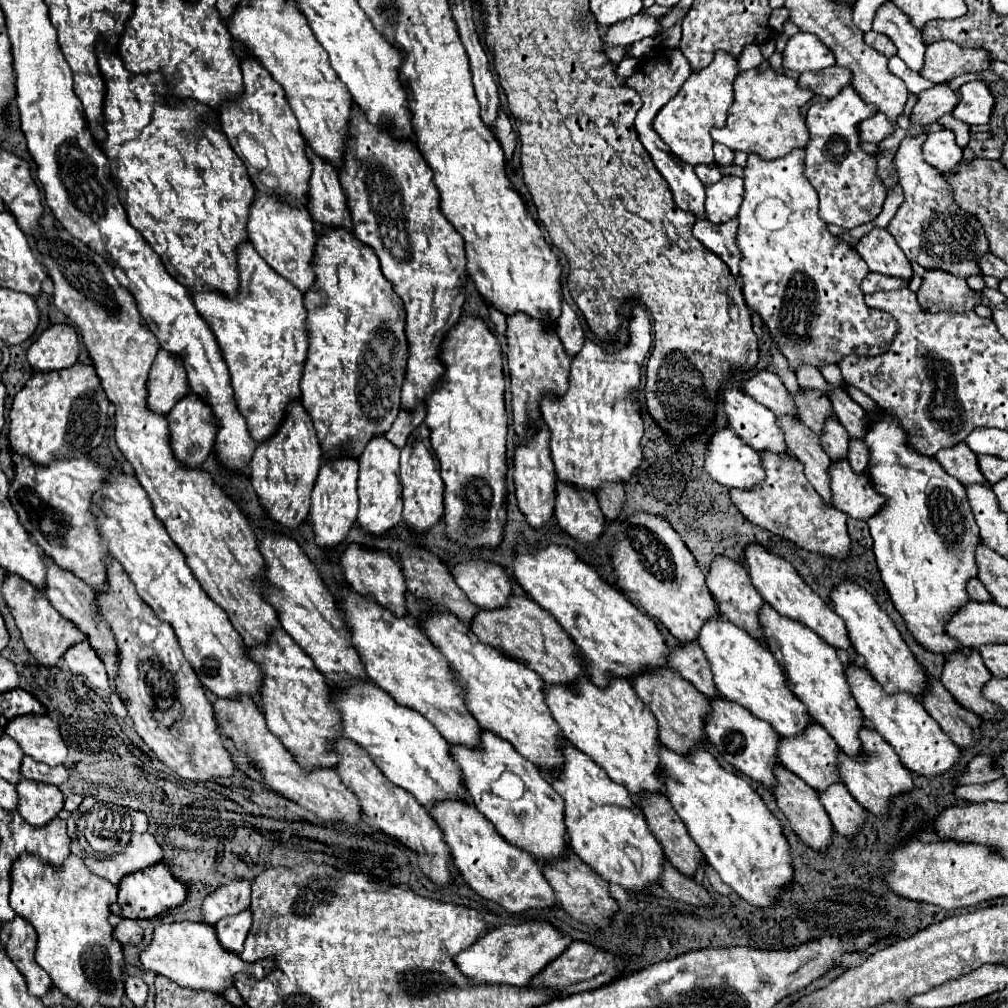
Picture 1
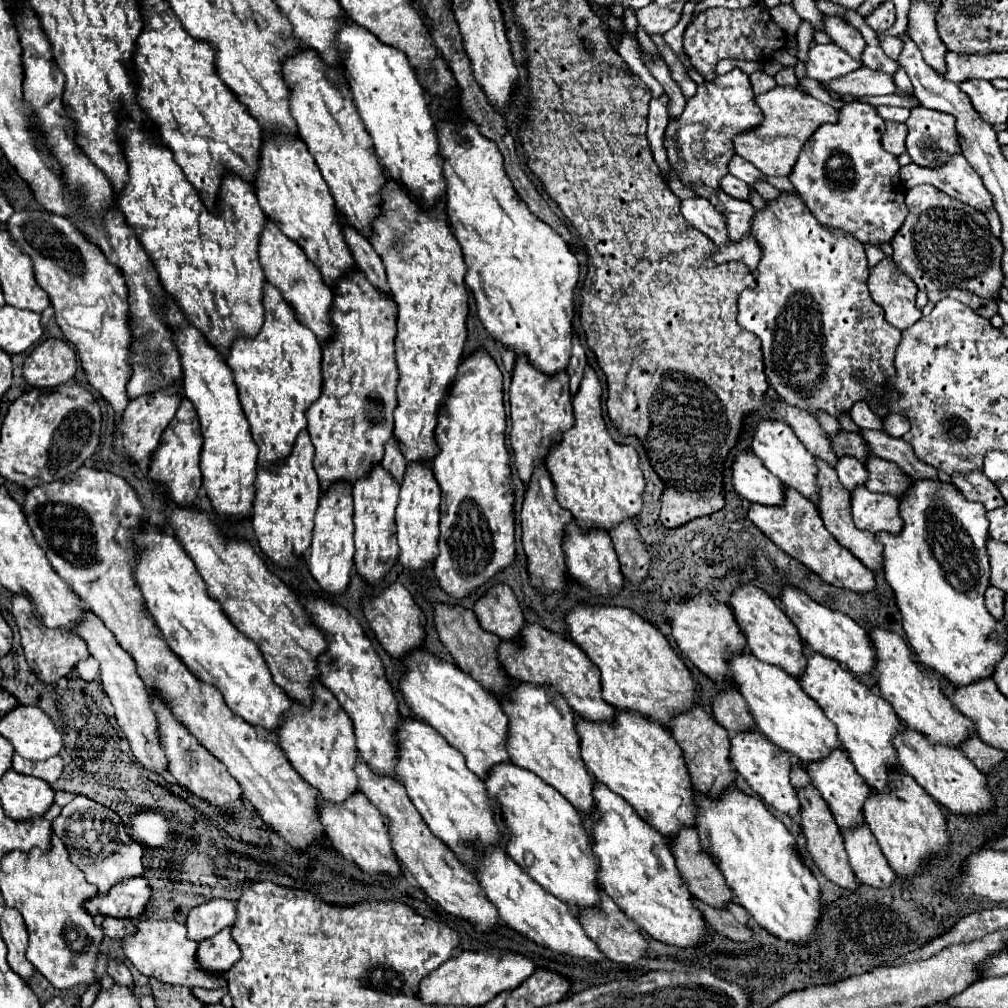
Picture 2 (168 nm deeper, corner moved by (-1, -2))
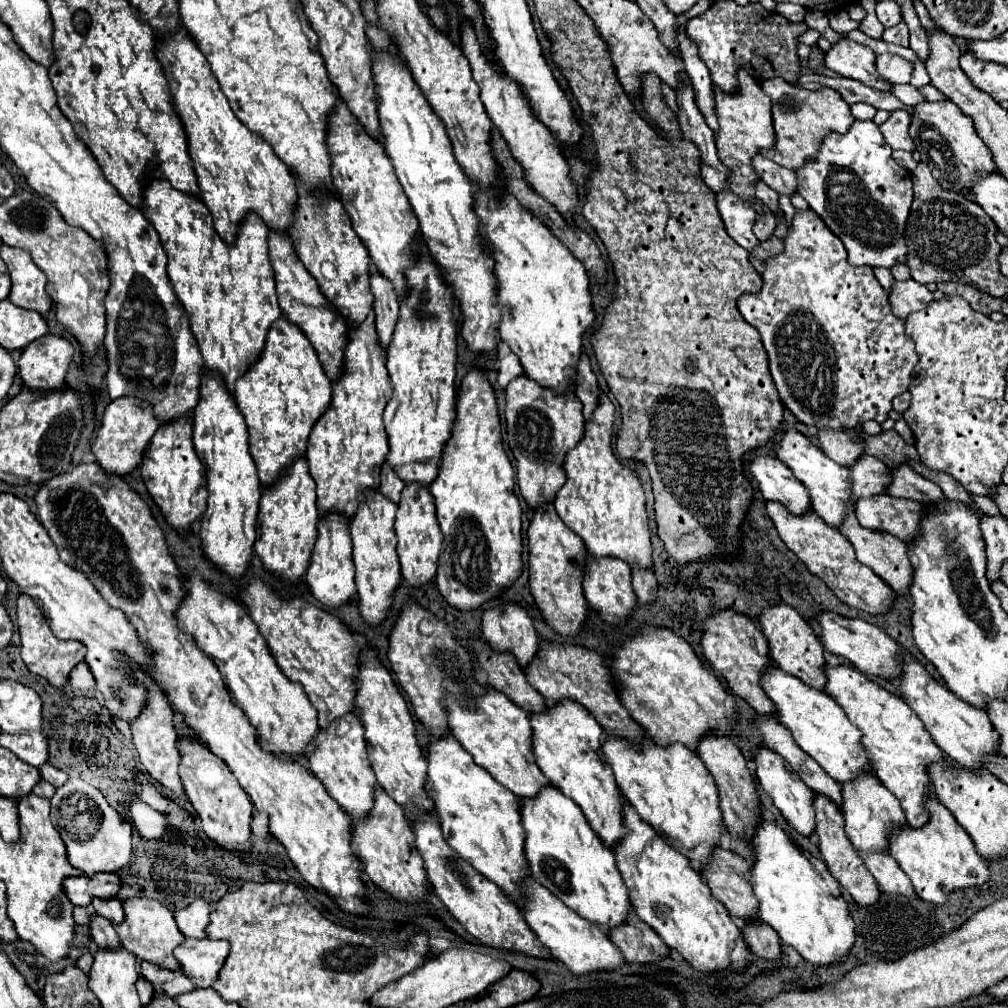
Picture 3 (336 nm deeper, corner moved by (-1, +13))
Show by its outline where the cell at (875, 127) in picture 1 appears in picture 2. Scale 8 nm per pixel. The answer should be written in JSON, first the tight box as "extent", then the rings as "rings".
{"extent":[882,122,906,156],"rings":[[[886,122],[886,132],[882,136],[882,146],[894,156],[902,156],[906,152],[906,124],[900,122]]]}

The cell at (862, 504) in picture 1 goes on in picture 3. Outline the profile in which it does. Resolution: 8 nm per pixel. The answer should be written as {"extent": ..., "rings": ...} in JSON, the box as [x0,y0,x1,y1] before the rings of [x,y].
{"extent":[856,493,924,541],"rings":[[[888,493],[862,497],[856,503],[856,517],[862,527],[888,531],[902,541],[916,535],[922,515],[924,507],[918,501],[892,497]]]}

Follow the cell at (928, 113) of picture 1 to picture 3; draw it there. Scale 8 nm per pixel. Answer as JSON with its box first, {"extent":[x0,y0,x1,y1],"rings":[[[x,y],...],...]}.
{"extent":[910,101,996,193],"rings":[[[922,101],[912,107],[912,123],[910,123],[910,137],[920,153],[920,161],[932,169],[932,175],[944,189],[954,189],[956,193],[966,193],[972,183],[974,171],[992,173],[996,169],[992,161],[990,149],[978,137],[974,123],[968,115],[962,113],[958,105],[952,101]]]}

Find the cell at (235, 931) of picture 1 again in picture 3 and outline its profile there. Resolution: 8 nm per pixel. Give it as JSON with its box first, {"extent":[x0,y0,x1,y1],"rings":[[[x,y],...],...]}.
{"extent":[174,939,230,987],"rings":[[[184,939],[174,957],[182,965],[182,971],[194,977],[198,987],[212,987],[218,979],[218,973],[230,953],[230,943],[226,939]]]}

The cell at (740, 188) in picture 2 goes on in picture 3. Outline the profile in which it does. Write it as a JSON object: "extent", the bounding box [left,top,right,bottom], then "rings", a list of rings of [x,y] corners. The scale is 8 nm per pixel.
{"extent":[754,181,780,213],"rings":[[[756,181],[754,183],[754,191],[756,191],[756,197],[762,201],[762,203],[766,203],[766,207],[770,209],[770,211],[774,211],[774,213],[778,213],[780,209],[778,209],[778,193],[774,191],[774,189],[770,189],[766,183],[762,183],[762,181]]]}

